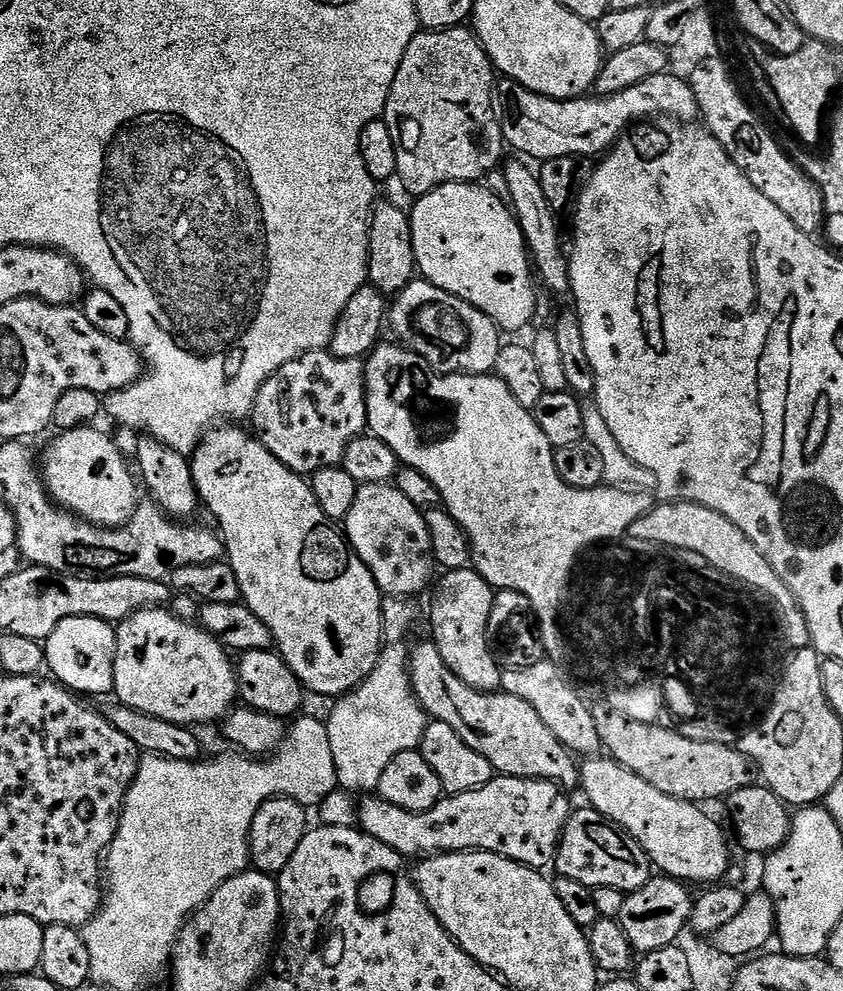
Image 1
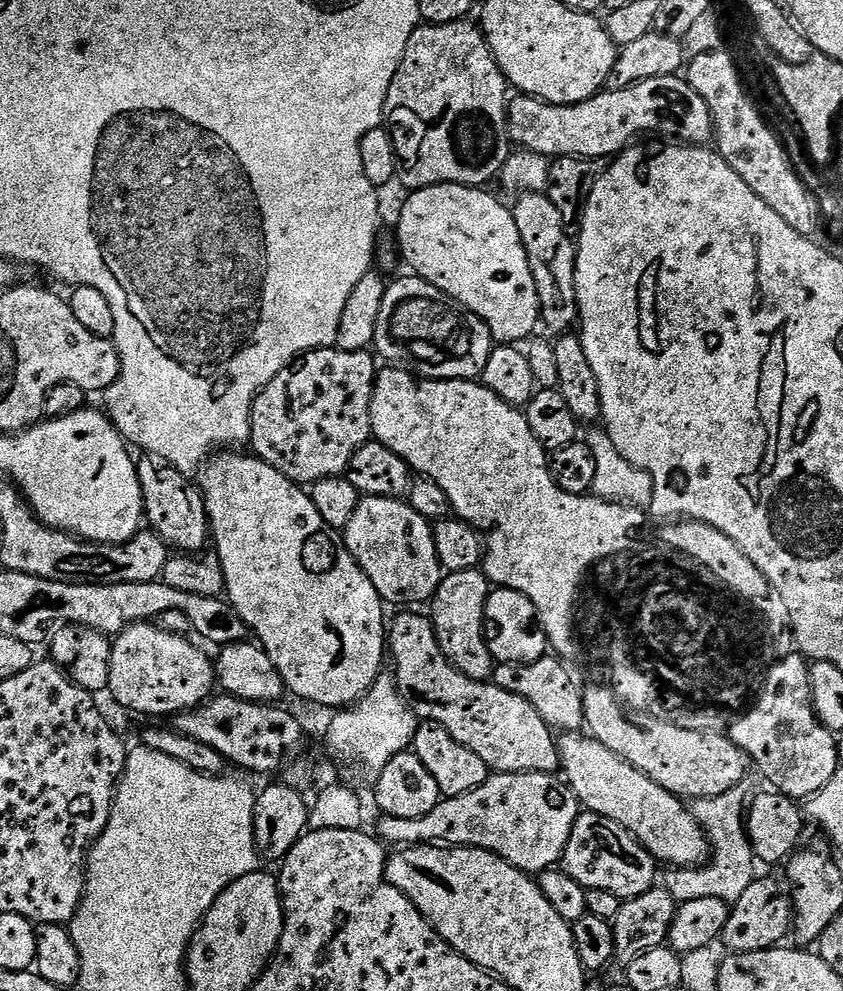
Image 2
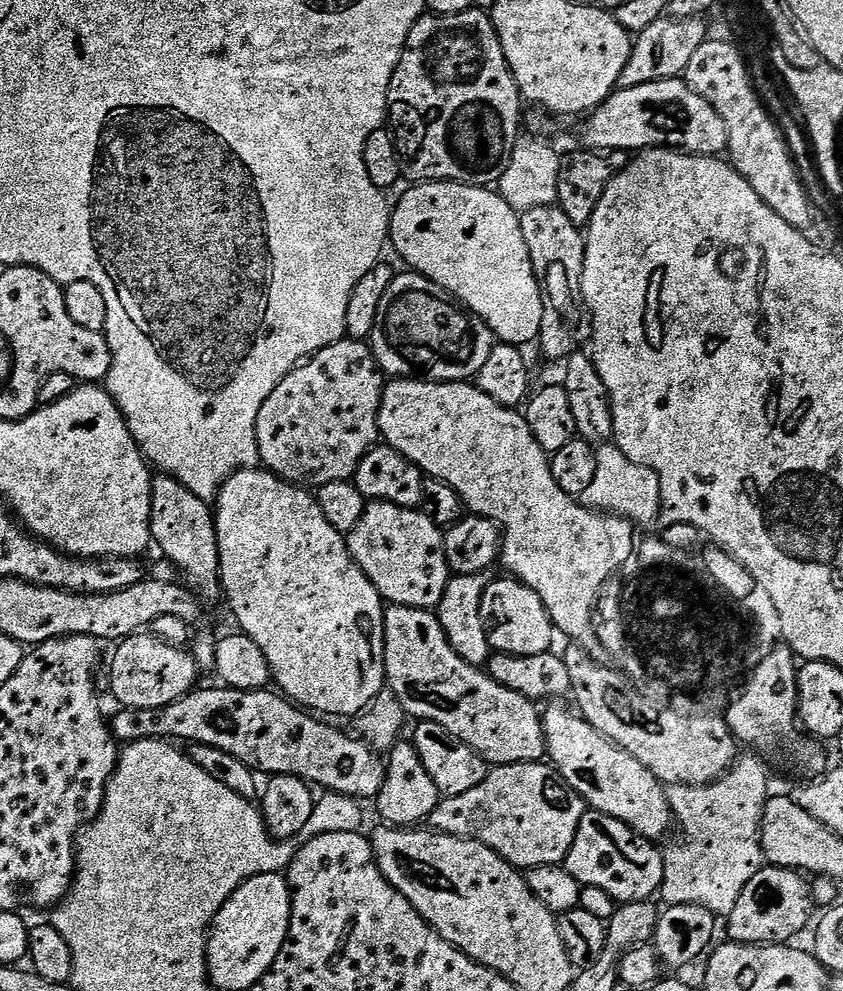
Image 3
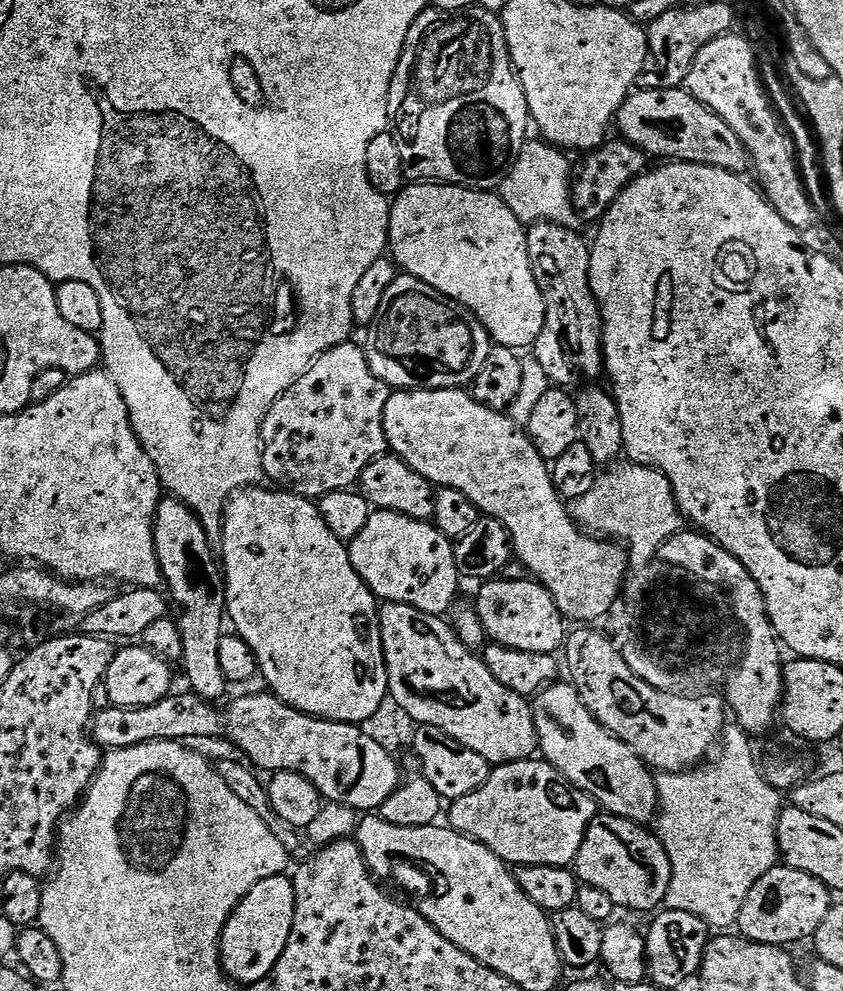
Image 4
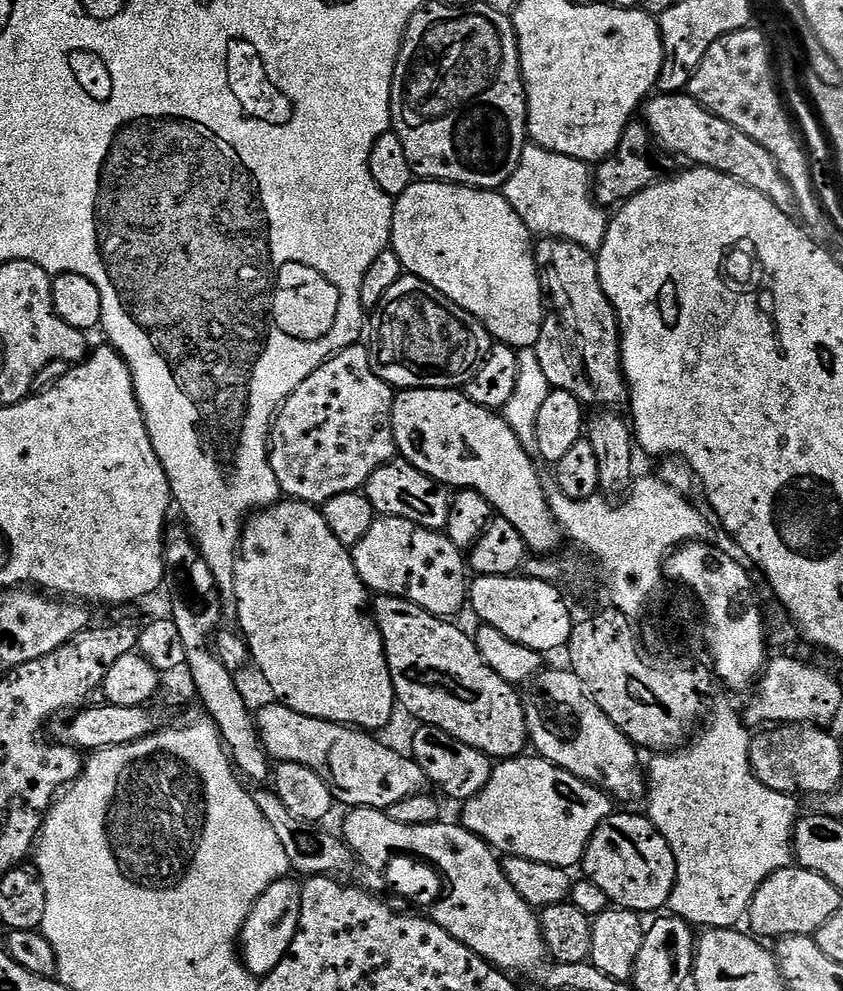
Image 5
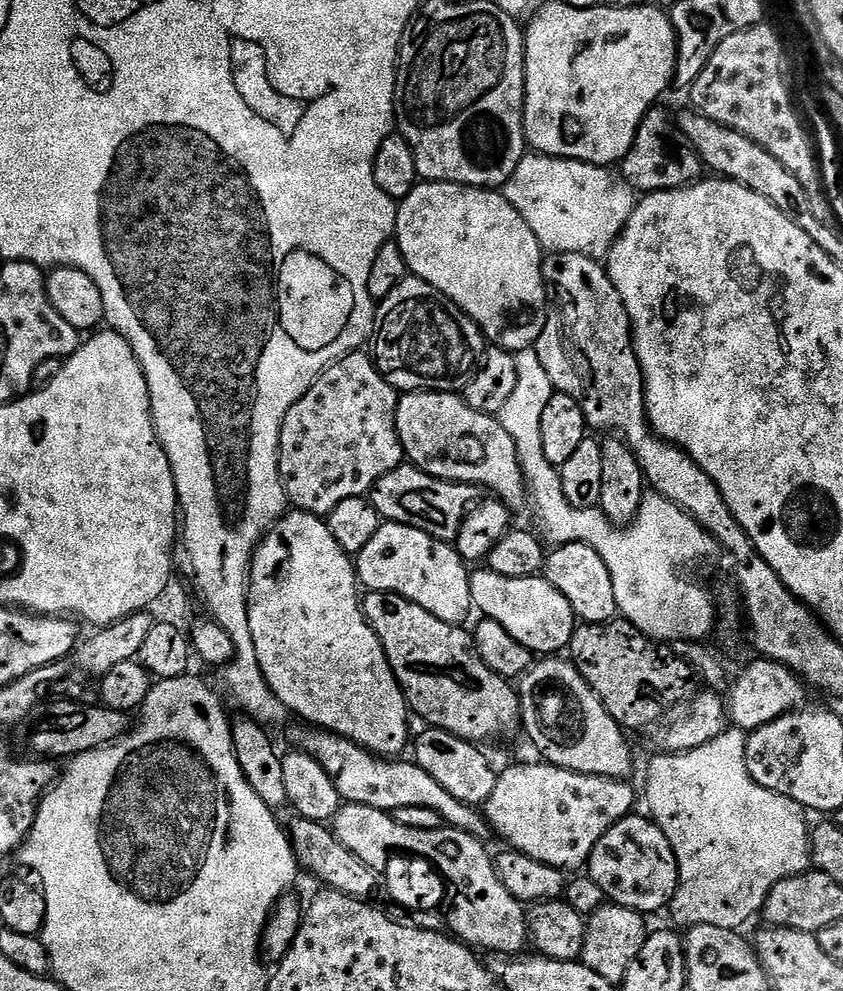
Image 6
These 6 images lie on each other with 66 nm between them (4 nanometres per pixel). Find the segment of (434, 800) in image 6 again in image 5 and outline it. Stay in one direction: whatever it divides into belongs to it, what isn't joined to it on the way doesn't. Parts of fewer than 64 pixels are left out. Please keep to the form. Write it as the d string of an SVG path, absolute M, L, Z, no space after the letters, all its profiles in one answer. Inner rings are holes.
M271 702L261 712L255 713L256 728L273 761L282 764L297 764L314 770L326 782L333 801L337 805L345 804L345 809L378 808L386 810L398 802L411 796L419 796L425 791L426 781L422 766L412 759L411 755L395 752L387 748L380 740L375 740L373 733L368 730L353 728L346 724L335 724L318 718L310 718L306 714L298 714L298 710L290 710L283 702Z

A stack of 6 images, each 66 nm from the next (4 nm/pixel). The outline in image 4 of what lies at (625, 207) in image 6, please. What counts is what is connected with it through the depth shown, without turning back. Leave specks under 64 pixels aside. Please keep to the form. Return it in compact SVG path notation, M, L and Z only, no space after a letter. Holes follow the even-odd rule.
M540 138L529 139L518 154L513 168L498 188L498 195L521 224L547 222L572 226L577 223L576 206L572 202L574 164L564 156L567 155L561 149Z

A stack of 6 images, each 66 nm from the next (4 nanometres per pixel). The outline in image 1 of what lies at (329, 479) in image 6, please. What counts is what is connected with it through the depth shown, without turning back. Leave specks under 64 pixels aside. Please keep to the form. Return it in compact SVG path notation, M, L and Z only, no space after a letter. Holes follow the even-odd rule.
M331 350L307 352L297 360L286 362L286 366L276 371L256 395L256 405L250 417L256 439L291 472L311 474L320 468L337 467L343 461L346 446L350 446L354 438L365 435L368 428L364 365L363 359L338 358Z

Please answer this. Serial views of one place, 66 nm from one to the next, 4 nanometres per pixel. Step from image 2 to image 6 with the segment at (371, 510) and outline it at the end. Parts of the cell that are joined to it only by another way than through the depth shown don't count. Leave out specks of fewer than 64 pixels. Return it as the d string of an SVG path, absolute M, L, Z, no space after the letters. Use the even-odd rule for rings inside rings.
M381 523L378 534L366 542L354 563L359 583L368 592L398 594L447 624L463 625L464 619L473 615L469 565L464 563L451 543L435 540L414 526Z

